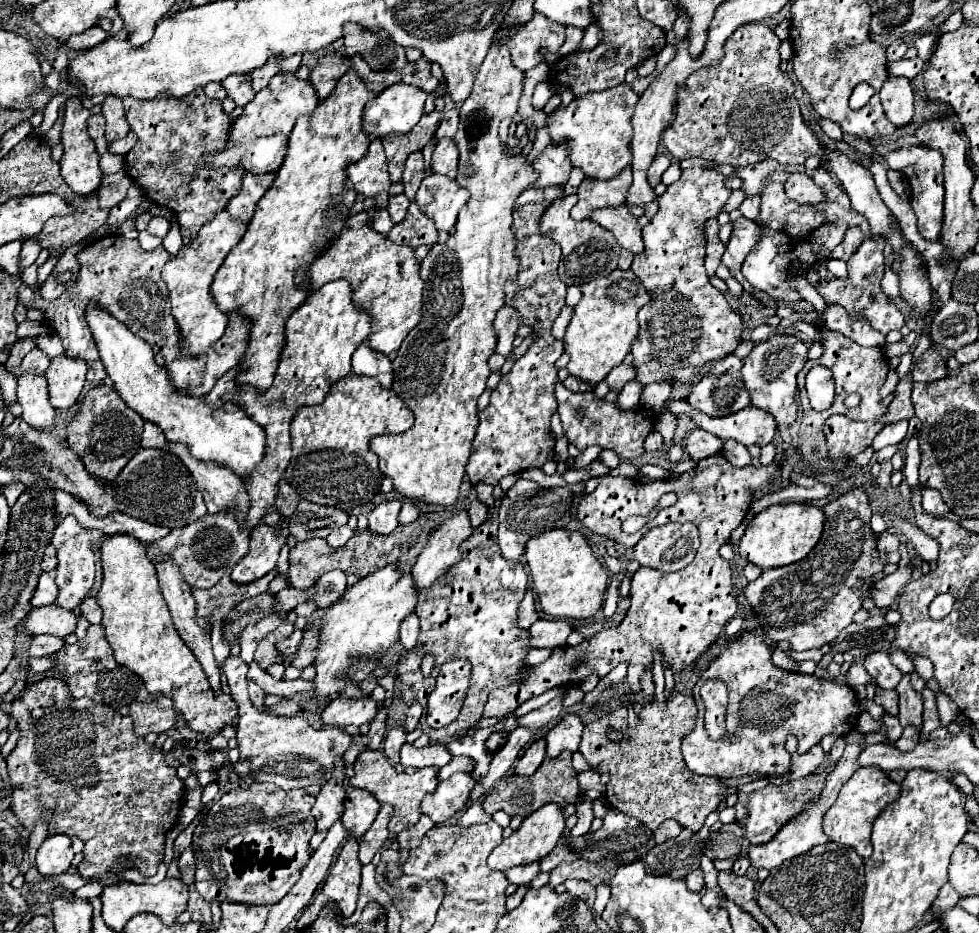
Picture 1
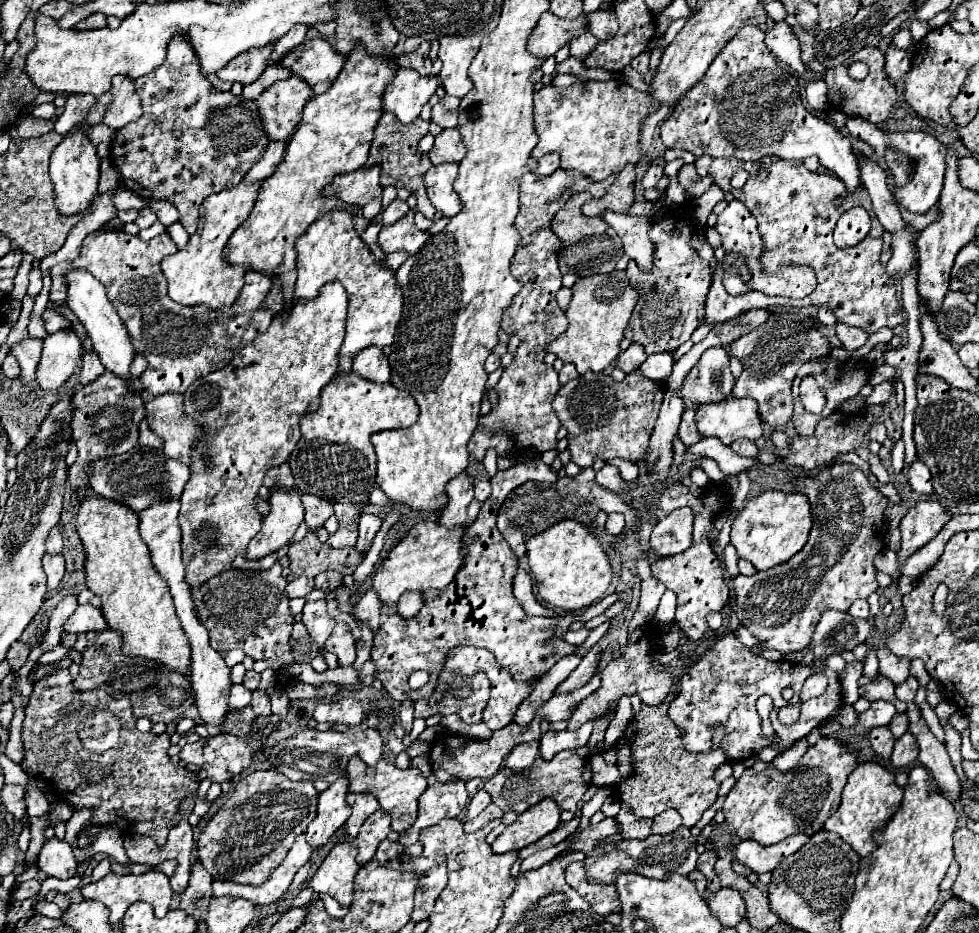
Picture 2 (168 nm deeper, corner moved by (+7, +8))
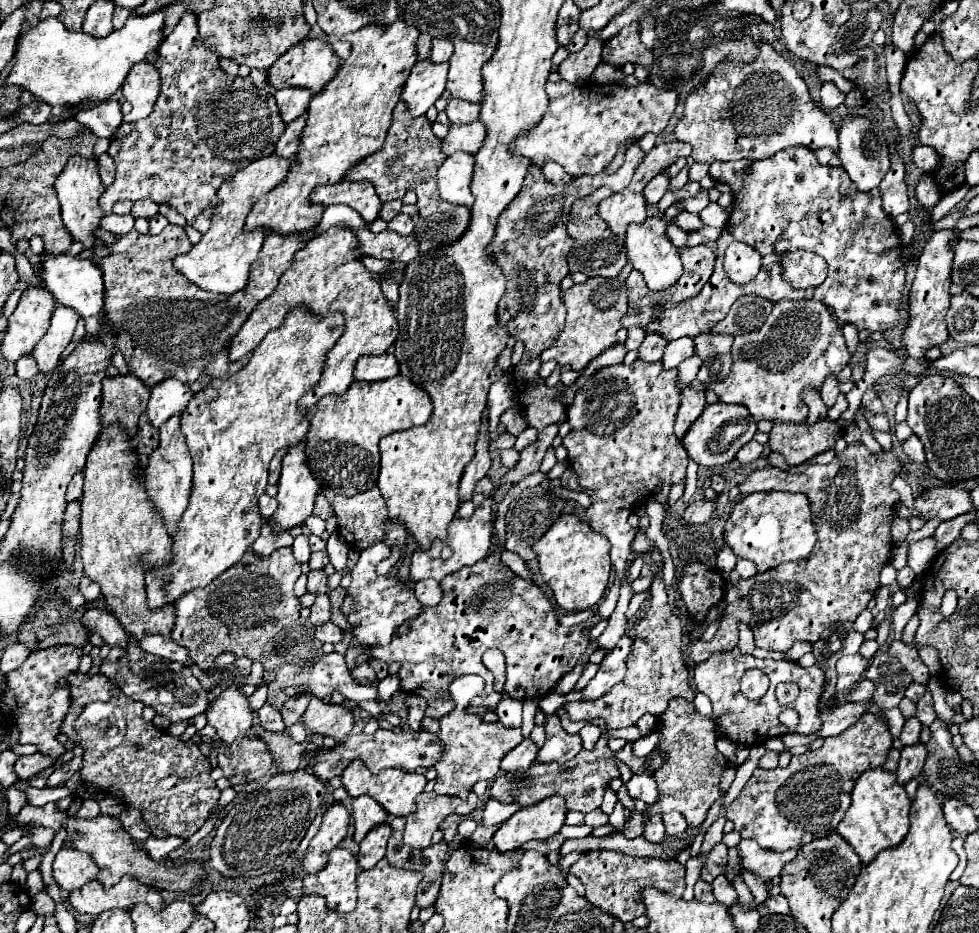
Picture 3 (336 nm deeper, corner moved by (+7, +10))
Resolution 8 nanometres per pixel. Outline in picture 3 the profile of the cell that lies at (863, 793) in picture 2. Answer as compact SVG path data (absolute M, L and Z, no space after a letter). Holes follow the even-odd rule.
M884 768L866 770L854 786L852 806L848 808L844 820L838 824L836 832L842 834L842 838L856 850L862 864L866 866L878 856L878 852L886 848L894 848L904 840L910 828L910 820L908 820L910 804L912 800L908 798L904 786L896 782L896 774Z

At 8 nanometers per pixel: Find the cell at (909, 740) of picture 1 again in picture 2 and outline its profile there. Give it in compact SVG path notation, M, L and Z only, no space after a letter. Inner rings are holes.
M906 732L904 736L900 736L894 742L894 750L892 750L892 764L896 768L906 768L908 764L912 764L918 758L918 744L916 738L912 736L912 732Z

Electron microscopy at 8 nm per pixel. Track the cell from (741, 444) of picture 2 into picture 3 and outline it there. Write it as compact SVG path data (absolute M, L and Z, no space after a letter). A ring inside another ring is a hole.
M750 440L746 446L742 446L740 450L738 450L738 454L736 454L736 458L740 460L740 462L754 462L756 458L760 458L760 454L762 454L762 444L758 444L756 440Z

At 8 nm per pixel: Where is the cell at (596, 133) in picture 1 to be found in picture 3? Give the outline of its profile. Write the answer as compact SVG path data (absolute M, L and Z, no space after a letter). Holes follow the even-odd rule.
M548 82L546 92L550 96L548 110L534 130L512 142L512 154L526 156L536 166L558 162L572 176L594 176L602 172L628 136L640 138L648 132L660 134L676 108L676 92L660 90L650 82L640 82L632 88L620 84L580 86L570 82Z

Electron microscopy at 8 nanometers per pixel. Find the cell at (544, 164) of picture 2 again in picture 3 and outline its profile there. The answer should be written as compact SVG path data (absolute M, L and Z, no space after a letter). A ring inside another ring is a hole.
M556 162L544 164L544 166L542 166L542 172L544 172L546 180L552 182L552 184L564 184L564 182L570 182L570 180L572 180L572 176L566 174L564 168L562 168L560 164L556 164Z

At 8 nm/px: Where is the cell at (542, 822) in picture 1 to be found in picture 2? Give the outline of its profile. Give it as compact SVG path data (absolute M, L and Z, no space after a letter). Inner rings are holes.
M552 798L542 800L528 808L528 812L522 812L510 826L506 826L506 830L494 840L492 850L496 854L522 850L524 846L552 832L558 824L560 824L558 804Z

